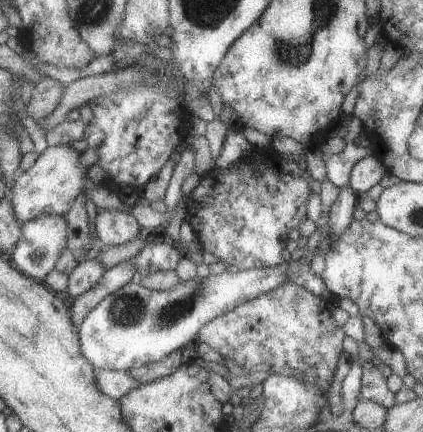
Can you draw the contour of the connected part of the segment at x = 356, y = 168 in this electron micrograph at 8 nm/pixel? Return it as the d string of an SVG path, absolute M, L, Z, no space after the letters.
M369 155L359 159L351 167L349 187L357 193L357 196L362 196L375 184L380 184L386 175L386 168L381 164L381 161L374 155Z

